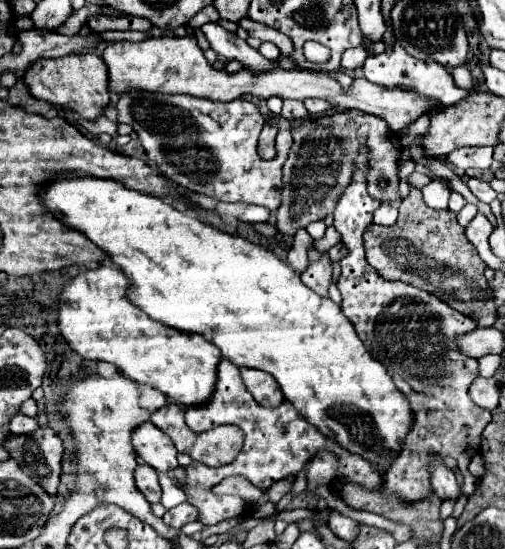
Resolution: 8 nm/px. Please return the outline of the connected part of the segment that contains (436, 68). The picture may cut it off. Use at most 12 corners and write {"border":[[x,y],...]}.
{"border":[[399,41],[365,59],[363,73],[453,105],[467,97],[435,61],[411,57]]}

